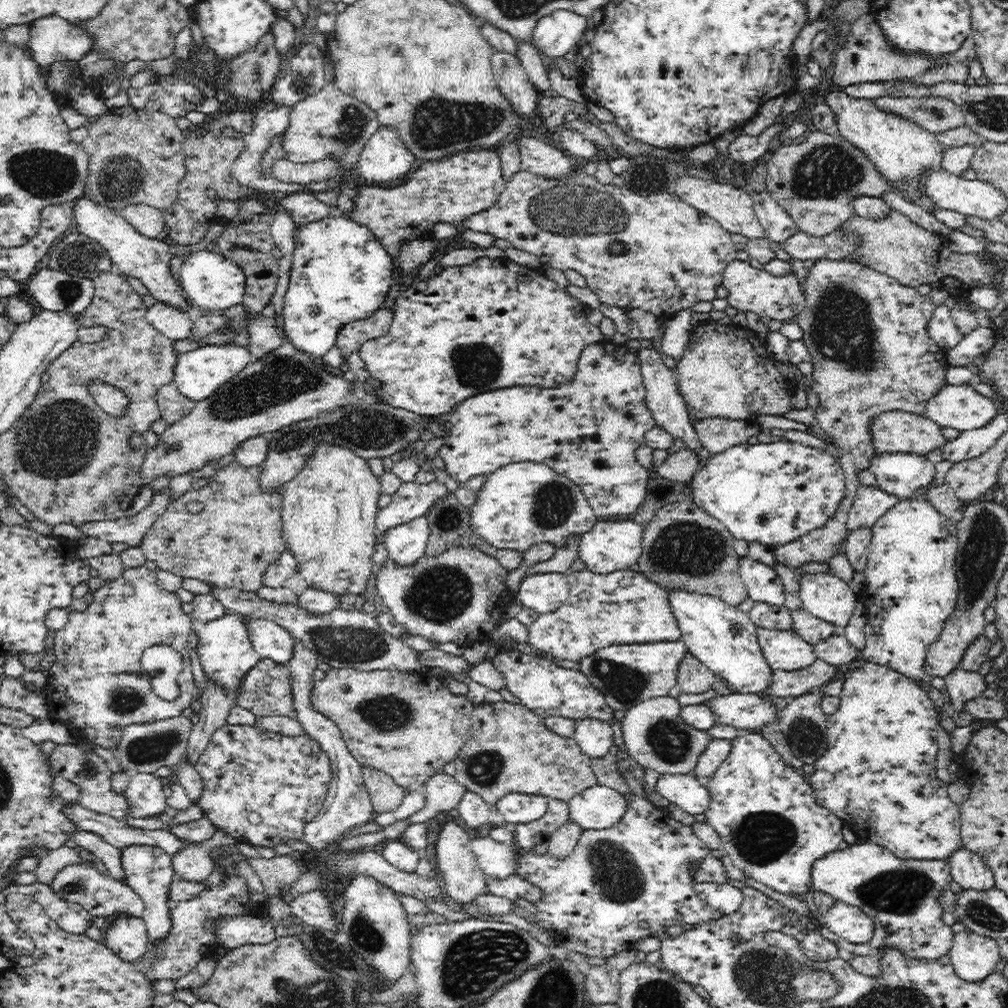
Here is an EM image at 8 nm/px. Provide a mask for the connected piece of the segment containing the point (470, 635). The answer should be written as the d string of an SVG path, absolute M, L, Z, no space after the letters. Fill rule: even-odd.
M457 543L448 544L446 550L440 554L420 556L414 564L398 564L388 556L375 577L377 593L405 632L436 645L454 642L462 649L468 649L478 643L488 642L494 628L504 619L505 609L514 598L504 582L506 575L507 569L494 557L486 555L478 547Z

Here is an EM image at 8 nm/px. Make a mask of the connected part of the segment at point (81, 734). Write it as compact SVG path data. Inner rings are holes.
M144 565L126 569L122 576L105 583L93 595L94 600L89 602L87 609L69 613L68 620L54 634L54 666L49 670L52 676L45 686L45 698L51 721L62 724L72 736L82 738L83 742L116 752L126 726L179 716L198 695L192 663L186 656L192 617L180 608L182 602L178 595L162 590L155 571ZM158 644L170 646L185 655L182 672L178 676L181 694L173 701L164 700L154 693L152 676L142 667L143 653Z

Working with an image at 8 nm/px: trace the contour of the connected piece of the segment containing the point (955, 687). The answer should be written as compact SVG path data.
M960 666L953 668L945 677L946 690L950 693L951 707L944 706L944 711L952 716L952 710L963 711L964 700L981 696L983 691L988 688L985 676L978 671L968 671Z

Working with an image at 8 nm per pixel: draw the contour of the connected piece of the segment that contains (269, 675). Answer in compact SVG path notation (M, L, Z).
M261 658L246 674L236 704L253 713L256 718L295 718L297 712L291 690L291 677L285 664Z

